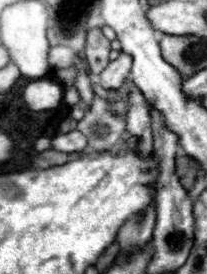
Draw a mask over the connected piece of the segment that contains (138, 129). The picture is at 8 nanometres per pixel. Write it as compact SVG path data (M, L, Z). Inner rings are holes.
M131 79L125 81L123 91L127 93L127 101L129 101L129 111L125 115L125 119L127 119L127 133L131 137L137 137L139 139L139 149L145 155L149 155L151 149L153 149L149 105L147 105L143 93L135 87L135 83Z

